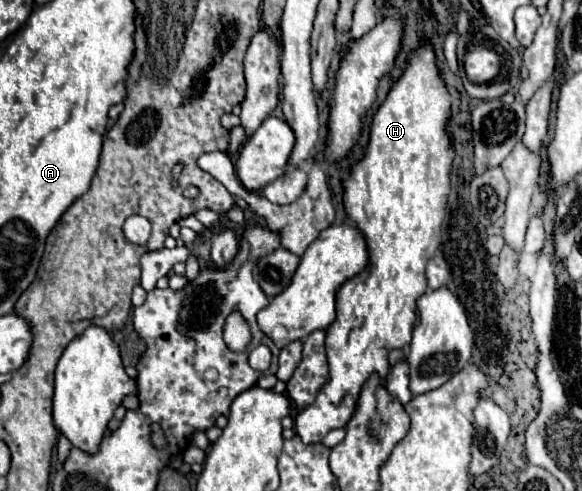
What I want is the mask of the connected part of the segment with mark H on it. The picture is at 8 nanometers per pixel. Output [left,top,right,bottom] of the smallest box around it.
[296,45,454,443]

